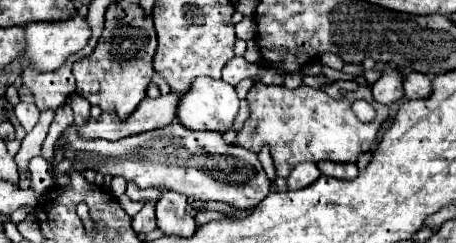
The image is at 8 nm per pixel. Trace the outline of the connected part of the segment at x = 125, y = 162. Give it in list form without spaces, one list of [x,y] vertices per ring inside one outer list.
[[[173,121],[163,129],[129,135],[119,141],[85,141],[77,127],[69,125],[61,135],[61,153],[67,161],[71,161],[75,171],[93,169],[103,175],[121,175],[141,189],[167,189],[183,193],[193,201],[223,201],[235,205],[237,209],[257,205],[271,191],[271,181],[267,179],[257,153],[227,143],[223,133],[217,131],[191,133],[191,129],[183,129],[179,121]]]

